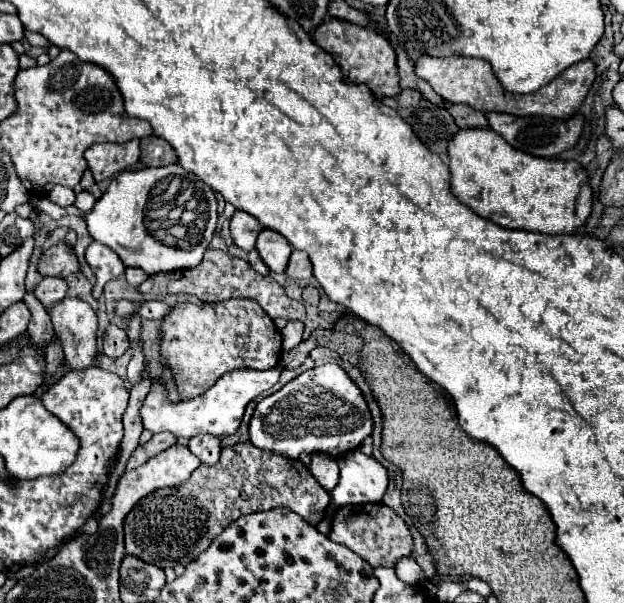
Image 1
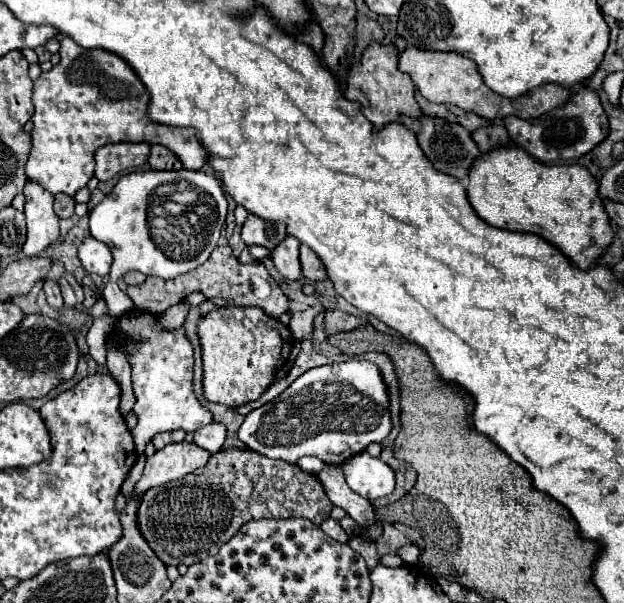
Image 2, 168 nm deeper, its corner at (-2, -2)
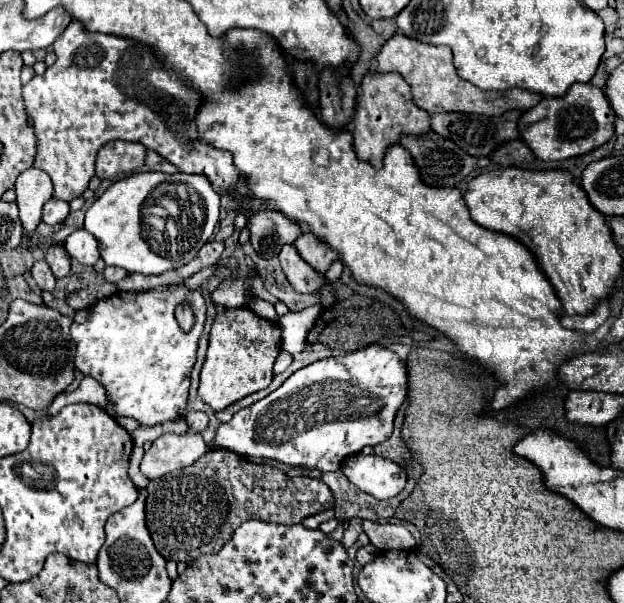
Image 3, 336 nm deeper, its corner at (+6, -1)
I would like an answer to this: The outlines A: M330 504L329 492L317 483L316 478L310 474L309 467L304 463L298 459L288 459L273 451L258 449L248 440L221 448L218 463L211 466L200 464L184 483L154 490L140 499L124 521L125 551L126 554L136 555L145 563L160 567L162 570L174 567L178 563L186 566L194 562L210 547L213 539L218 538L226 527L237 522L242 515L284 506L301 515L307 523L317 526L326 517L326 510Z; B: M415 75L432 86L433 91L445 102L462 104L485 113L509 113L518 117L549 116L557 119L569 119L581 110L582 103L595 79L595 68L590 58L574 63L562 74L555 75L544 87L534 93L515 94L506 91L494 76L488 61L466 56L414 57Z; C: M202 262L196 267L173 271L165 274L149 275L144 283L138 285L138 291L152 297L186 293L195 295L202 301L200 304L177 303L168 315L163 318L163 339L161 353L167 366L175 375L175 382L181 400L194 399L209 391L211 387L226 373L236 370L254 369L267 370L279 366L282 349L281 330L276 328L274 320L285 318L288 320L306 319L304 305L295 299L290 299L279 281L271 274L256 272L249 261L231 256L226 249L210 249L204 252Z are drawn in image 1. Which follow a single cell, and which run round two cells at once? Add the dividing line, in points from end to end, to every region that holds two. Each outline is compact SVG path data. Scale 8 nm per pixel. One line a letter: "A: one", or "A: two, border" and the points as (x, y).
A: one
B: one
C: two, border (202, 302), (217, 302), (221, 299), (233, 297), (251, 298), (273, 320)

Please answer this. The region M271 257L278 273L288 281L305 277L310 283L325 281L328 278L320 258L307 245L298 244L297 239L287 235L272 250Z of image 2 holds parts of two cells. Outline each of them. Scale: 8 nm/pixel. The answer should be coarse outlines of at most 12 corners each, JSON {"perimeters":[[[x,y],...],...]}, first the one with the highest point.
{"perimeters":[[[287,235],[272,250],[278,273],[288,281],[303,277],[297,239]],[[298,244],[303,277],[310,283],[328,278],[312,249]]]}

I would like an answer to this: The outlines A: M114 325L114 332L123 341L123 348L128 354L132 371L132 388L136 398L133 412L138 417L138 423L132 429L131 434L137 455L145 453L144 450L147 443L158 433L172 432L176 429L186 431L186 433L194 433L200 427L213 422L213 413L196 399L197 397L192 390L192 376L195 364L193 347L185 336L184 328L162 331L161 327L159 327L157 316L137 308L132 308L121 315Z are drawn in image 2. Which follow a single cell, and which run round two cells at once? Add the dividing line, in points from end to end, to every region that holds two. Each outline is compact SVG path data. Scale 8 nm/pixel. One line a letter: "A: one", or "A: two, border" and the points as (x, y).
A: one

